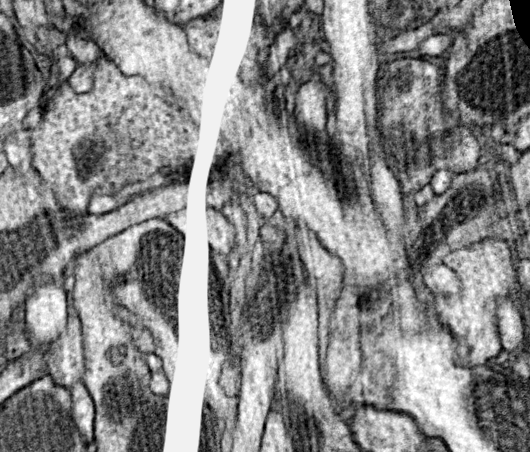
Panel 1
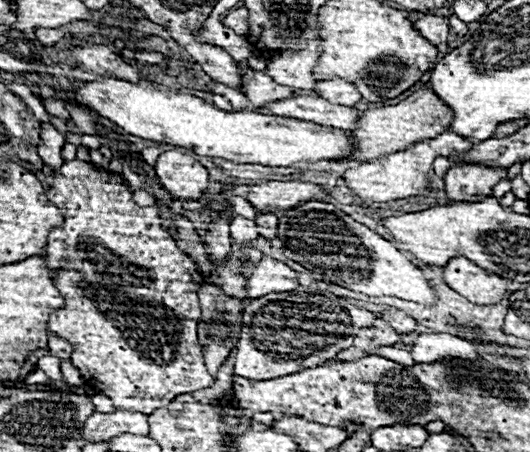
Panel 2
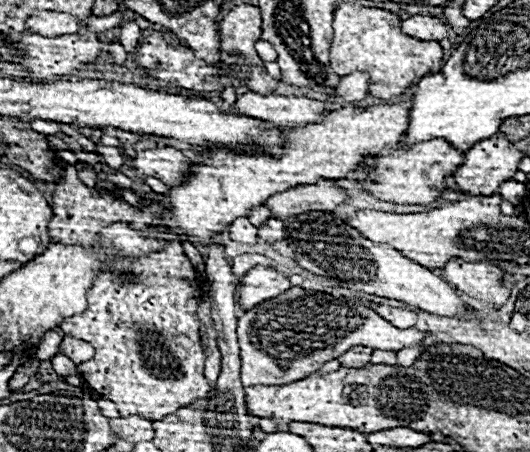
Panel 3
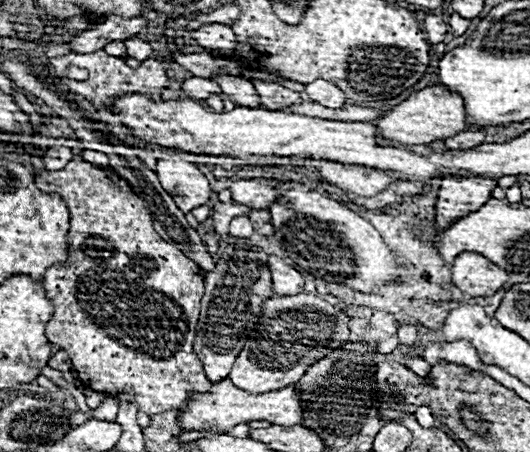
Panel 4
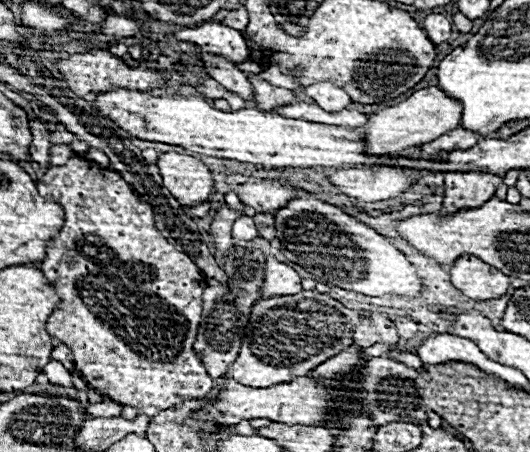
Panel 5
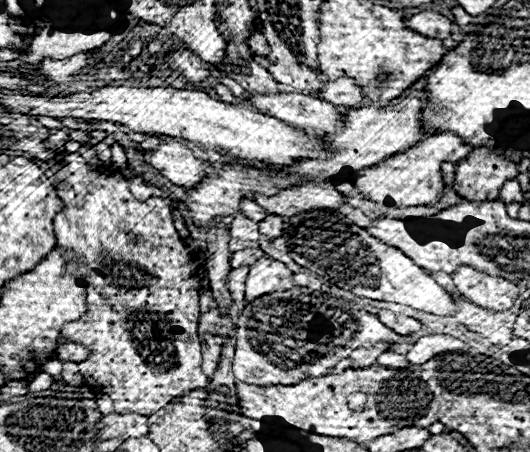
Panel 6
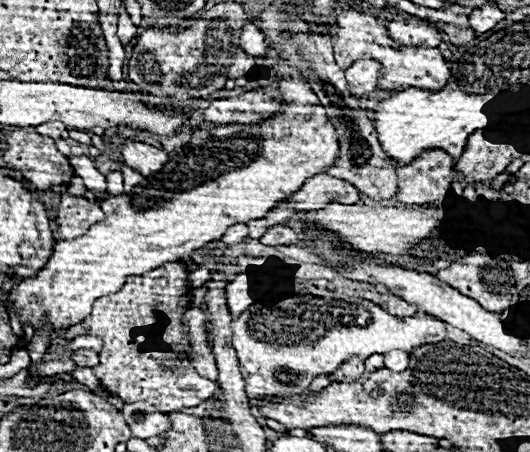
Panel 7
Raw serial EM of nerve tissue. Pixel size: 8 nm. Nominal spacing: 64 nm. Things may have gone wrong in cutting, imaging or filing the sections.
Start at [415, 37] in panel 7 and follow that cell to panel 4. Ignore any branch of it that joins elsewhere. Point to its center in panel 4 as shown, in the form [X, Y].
[437, 31]

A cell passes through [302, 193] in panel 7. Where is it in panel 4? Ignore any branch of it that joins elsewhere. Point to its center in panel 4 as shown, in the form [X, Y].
[249, 192]

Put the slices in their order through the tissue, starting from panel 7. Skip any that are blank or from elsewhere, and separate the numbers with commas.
7, 1, 3, 6, 2, 5, 4

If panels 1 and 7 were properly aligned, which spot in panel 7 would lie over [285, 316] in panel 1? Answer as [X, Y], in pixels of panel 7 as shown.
[354, 237]

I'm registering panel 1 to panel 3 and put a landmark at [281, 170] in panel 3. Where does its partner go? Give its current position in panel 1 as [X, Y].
[333, 224]

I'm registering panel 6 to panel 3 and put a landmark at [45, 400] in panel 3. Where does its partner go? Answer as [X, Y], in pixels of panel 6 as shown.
[47, 401]

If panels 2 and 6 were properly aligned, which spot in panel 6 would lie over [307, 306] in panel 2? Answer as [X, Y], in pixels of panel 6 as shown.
[307, 309]

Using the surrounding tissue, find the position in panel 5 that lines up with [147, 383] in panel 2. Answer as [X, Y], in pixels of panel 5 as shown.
[148, 388]

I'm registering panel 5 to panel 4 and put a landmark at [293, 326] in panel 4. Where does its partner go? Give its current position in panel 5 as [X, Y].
[293, 324]

